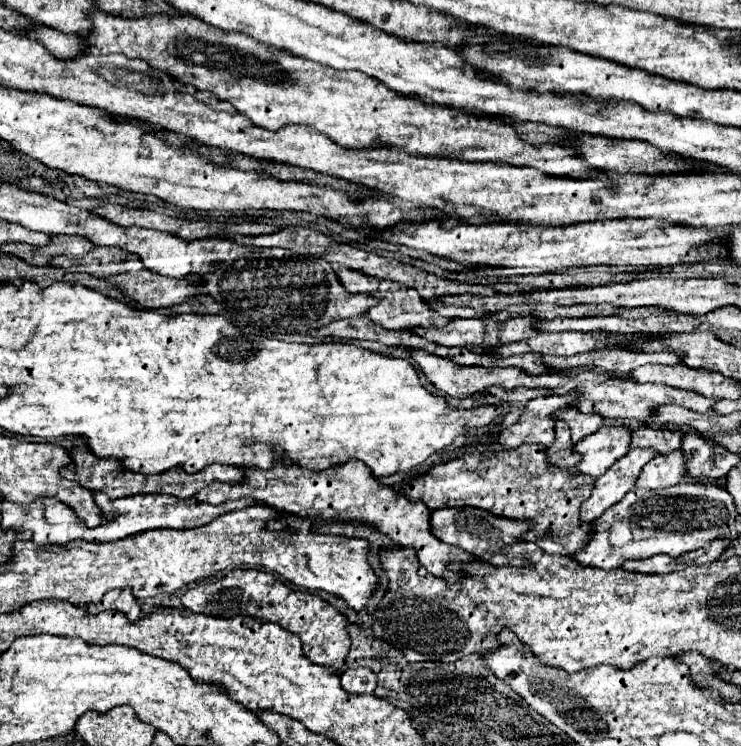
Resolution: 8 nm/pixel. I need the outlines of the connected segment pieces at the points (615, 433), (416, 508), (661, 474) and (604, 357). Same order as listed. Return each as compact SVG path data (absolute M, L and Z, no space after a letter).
M603 426L597 432L585 436L575 444L575 450L583 454L575 472L601 476L615 460L629 452L631 430L627 426Z
M277 460L269 470L261 470L257 466L243 468L245 478L239 484L225 484L225 482L211 482L203 490L197 492L197 502L207 504L223 504L227 500L239 498L253 498L255 502L267 504L275 510L297 514L303 518L323 518L323 520L345 520L345 522L361 522L365 526L377 528L385 532L397 546L413 548L421 560L421 564L437 578L443 578L449 586L461 580L461 572L449 570L451 562L473 562L475 556L469 552L461 552L461 548L449 548L449 544L441 544L437 536L431 532L431 510L421 502L409 502L403 494L395 492L391 486L383 486L373 480L369 468L361 464L361 460L347 460L345 464L335 464L325 470L307 470L299 468L297 464L283 464Z
M681 450L671 454L655 456L641 472L637 486L645 488L665 488L675 486L687 476L687 460Z
M607 348L601 352L585 352L581 356L543 356L547 366L553 366L557 370L575 368L575 366L601 366L607 372L631 372L643 364L681 364L683 360L675 352L637 352L627 348Z

